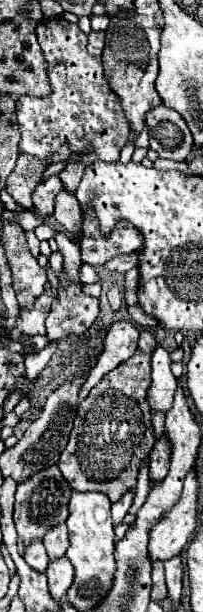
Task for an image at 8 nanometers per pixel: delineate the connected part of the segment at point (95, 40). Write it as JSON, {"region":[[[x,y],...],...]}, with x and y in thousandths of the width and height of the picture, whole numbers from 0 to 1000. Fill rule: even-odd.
{"region":[[[443,52],[433,59],[433,88],[493,92],[512,78],[512,52]]]}

